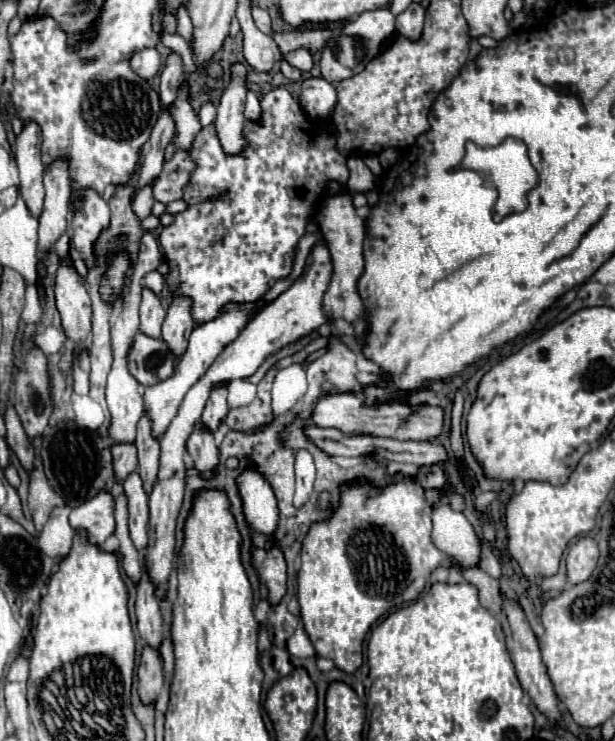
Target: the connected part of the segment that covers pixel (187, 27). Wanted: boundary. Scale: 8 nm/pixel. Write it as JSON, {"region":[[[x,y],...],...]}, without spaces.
{"region":[[[186,3],[178,9],[176,19],[178,19],[178,33],[180,33],[186,41],[190,41],[190,37],[192,37],[192,21],[190,21],[188,11],[186,11]]]}

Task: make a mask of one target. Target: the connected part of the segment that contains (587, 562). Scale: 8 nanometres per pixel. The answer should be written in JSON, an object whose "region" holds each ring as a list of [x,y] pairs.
{"region":[[[582,537],[578,539],[566,557],[566,569],[568,569],[568,579],[570,583],[582,583],[590,579],[592,571],[596,569],[598,563],[598,543],[592,537]]]}

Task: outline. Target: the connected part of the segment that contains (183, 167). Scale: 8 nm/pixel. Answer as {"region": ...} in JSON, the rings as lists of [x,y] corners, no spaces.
{"region":[[[176,149],[170,161],[164,163],[162,173],[154,183],[154,199],[160,203],[170,203],[182,197],[182,187],[190,179],[190,171],[194,169],[194,161],[190,161],[188,151]]]}

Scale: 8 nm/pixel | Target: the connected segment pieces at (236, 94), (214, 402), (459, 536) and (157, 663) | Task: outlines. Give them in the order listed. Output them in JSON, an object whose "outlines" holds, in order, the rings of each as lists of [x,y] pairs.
{"outlines":[[[[242,63],[230,67],[230,83],[226,85],[216,115],[216,131],[226,153],[240,153],[246,143],[242,137],[244,123],[244,101],[246,101],[246,75],[248,69]]],[[[214,389],[214,393],[210,393],[210,401],[206,403],[206,409],[202,413],[204,429],[214,433],[220,427],[220,423],[226,419],[226,415],[228,415],[226,389]]],[[[444,505],[434,509],[432,523],[432,541],[440,551],[452,557],[458,565],[478,565],[478,537],[464,513],[452,511],[450,505]]],[[[144,645],[140,665],[138,665],[138,693],[144,703],[154,701],[164,683],[164,669],[158,649]]]]}

